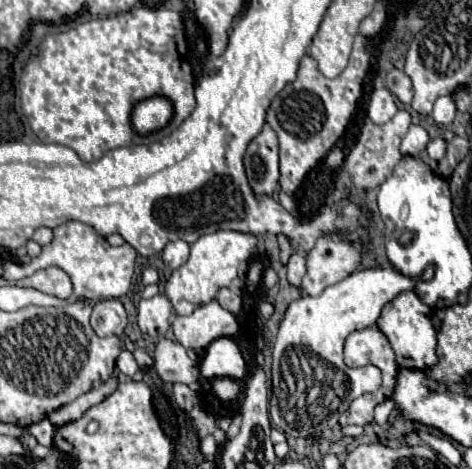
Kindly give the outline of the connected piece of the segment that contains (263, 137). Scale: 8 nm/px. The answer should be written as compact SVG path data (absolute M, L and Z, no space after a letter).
M265 124L245 152L245 170L257 194L273 194L279 184L279 144L275 130Z

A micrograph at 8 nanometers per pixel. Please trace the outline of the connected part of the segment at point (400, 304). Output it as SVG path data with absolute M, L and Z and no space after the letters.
M415 292L399 294L389 306L385 306L377 326L387 336L389 344L397 356L397 364L401 368L425 370L425 368L431 368L439 362L439 356L435 352L437 350L437 336L435 336L435 328L431 324L431 308Z

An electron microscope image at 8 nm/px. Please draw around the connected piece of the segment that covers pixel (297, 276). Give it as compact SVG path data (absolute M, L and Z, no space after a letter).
M293 252L289 258L289 264L287 264L287 280L289 280L289 284L301 288L303 276L305 276L305 256Z

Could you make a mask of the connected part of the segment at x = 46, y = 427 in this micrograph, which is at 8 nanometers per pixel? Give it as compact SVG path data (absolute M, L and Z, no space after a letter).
M47 418L41 420L41 422L37 422L37 424L33 424L33 426L29 426L27 430L29 430L29 434L33 434L37 438L39 444L43 444L43 446L51 446L53 444L55 426Z

